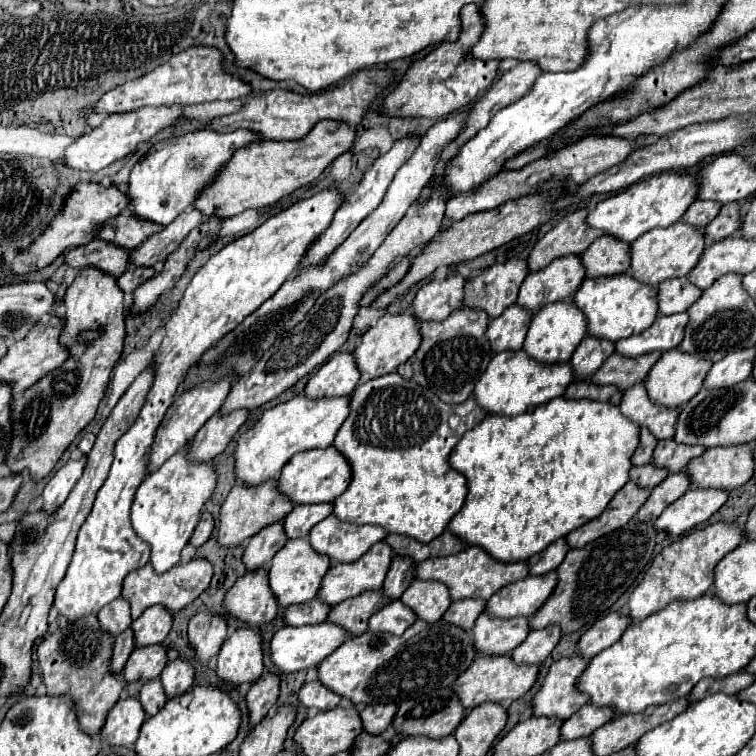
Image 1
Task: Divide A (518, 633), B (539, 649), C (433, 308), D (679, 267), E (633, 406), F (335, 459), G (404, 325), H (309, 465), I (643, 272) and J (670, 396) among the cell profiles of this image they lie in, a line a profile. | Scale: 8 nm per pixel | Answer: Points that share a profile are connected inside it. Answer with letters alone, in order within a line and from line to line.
A
B
C
D I
E
F H
G
J

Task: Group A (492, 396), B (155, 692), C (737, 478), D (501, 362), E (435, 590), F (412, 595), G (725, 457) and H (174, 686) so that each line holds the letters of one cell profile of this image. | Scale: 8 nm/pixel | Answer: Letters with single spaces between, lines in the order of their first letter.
A D
B
C G
E F
H

